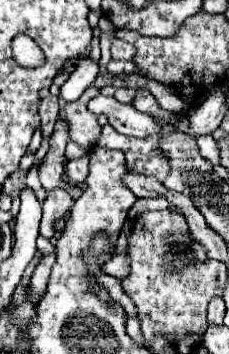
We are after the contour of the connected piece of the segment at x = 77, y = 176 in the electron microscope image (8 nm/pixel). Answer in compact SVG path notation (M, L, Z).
M84 154L76 160L70 160L66 166L66 180L74 184L82 184L88 178L88 168L90 168L90 156Z

